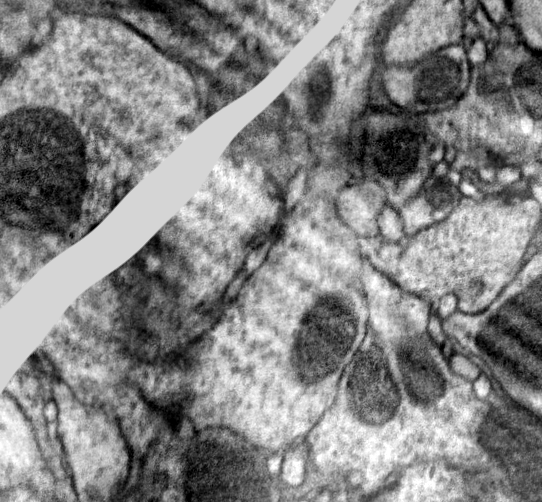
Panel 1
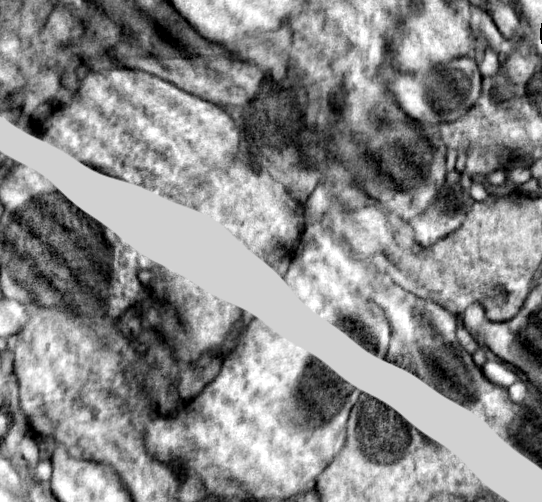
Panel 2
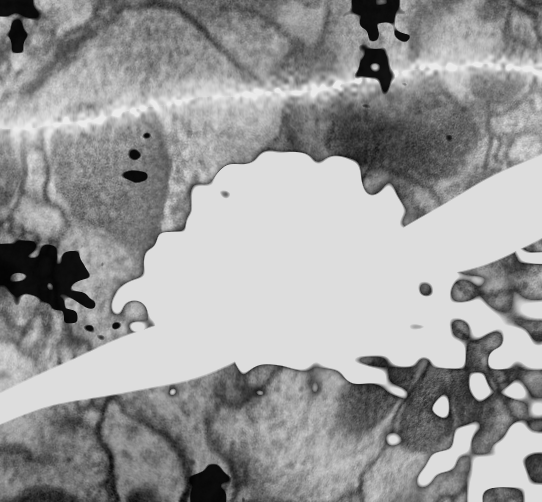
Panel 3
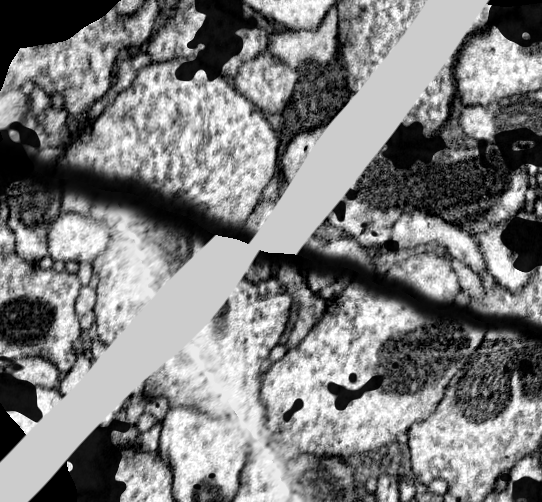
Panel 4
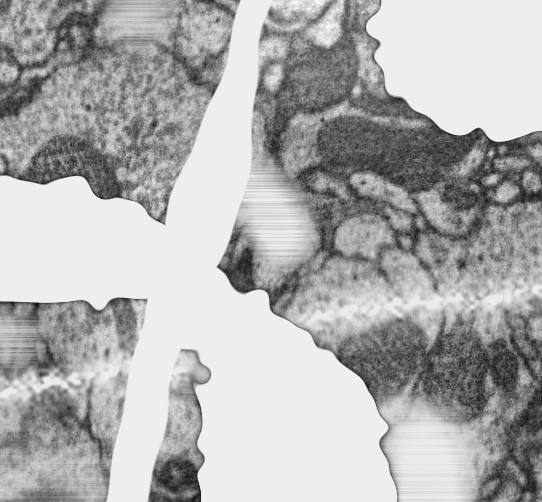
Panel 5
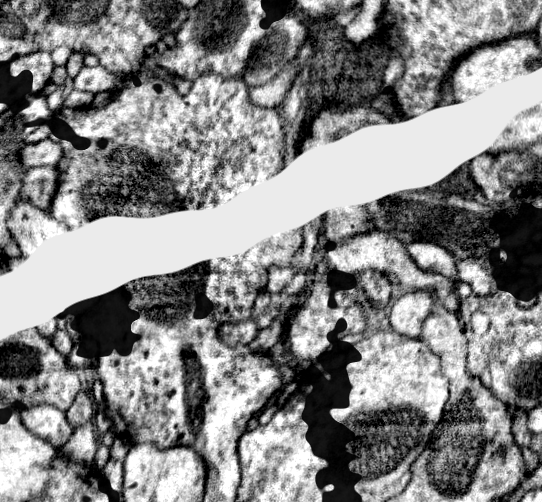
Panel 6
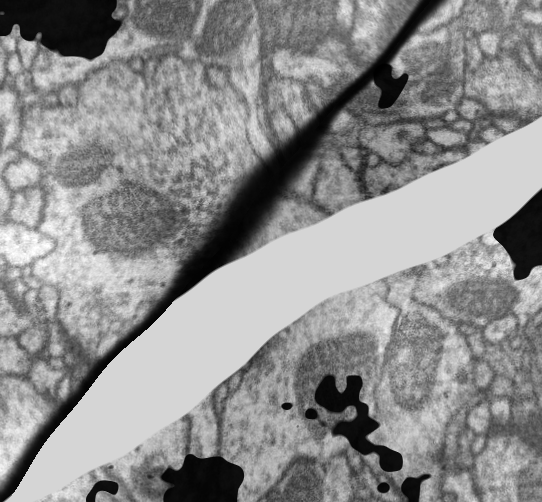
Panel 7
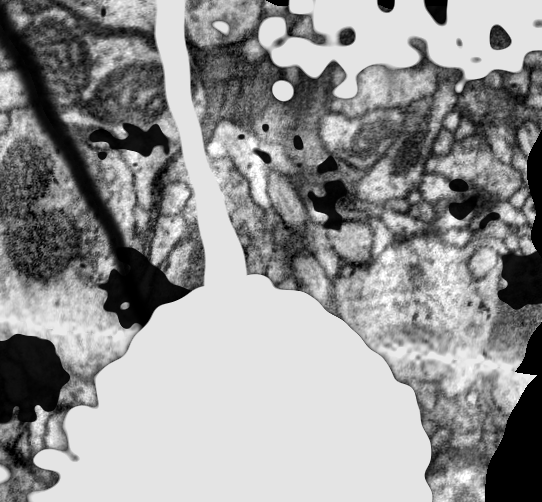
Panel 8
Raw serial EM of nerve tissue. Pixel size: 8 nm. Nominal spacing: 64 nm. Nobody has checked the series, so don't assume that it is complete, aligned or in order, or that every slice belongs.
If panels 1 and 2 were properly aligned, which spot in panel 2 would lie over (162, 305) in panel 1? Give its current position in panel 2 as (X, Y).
(161, 360)

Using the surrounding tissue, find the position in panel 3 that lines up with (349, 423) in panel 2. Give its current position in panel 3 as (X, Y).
(397, 418)

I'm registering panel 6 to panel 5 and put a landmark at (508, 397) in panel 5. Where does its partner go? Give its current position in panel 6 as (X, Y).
(502, 485)

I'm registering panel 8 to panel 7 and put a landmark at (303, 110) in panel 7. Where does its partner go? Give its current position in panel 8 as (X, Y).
(233, 184)

